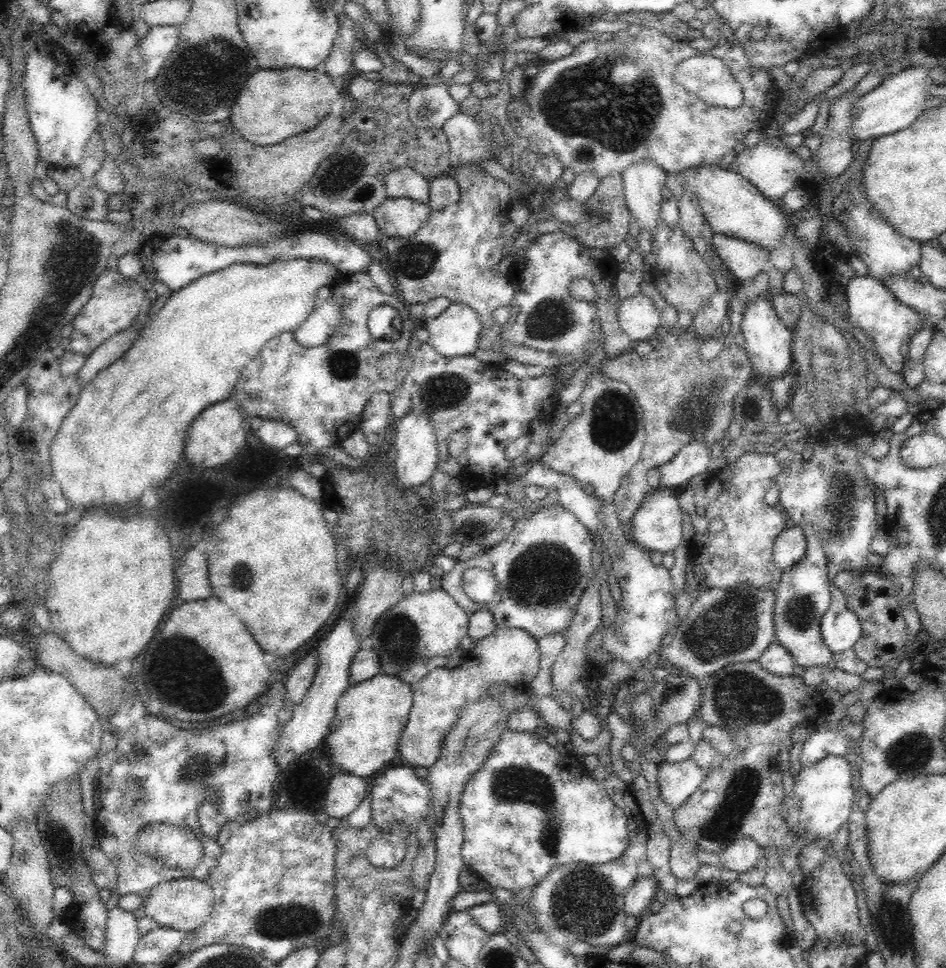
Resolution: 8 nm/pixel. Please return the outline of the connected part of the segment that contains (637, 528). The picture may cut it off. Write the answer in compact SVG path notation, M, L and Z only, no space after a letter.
M658 486L644 498L644 502L636 509L630 527L627 528L629 538L649 552L655 550L656 552L672 553L674 548L683 542L682 524L684 524L684 519L682 519L682 513L677 491L667 486Z

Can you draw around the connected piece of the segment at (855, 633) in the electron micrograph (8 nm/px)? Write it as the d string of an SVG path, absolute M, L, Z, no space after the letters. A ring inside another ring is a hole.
M829 562L827 569L831 603L821 618L820 628L826 646L833 654L838 654L853 648L862 634L862 629L858 615L847 607L845 592L833 586L832 578L839 573L840 567Z

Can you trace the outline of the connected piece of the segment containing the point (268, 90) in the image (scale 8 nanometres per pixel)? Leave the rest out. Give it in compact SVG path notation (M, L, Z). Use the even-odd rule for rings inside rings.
M260 68L248 78L244 90L238 94L234 106L240 110L232 110L232 114L229 114L231 124L244 140L258 146L270 146L300 132L312 130L330 112L332 103L340 96L342 89L342 83L317 69Z

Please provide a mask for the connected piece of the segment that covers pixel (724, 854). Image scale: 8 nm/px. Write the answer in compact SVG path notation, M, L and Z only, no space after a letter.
M739 837L726 850L718 853L723 866L738 872L744 872L755 866L763 850L753 839Z

